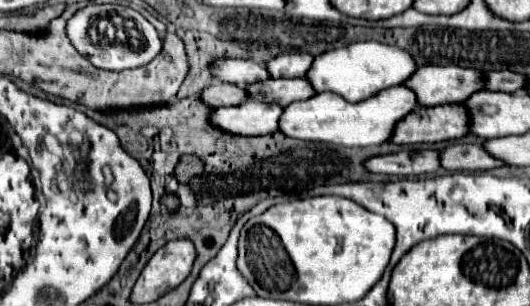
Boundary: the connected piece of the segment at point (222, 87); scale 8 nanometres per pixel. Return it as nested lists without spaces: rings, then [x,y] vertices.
[[[219,82],[209,86],[203,94],[201,94],[203,102],[211,108],[221,108],[221,106],[239,106],[249,98],[249,92],[245,88],[239,88],[235,84],[227,84],[227,82]]]

